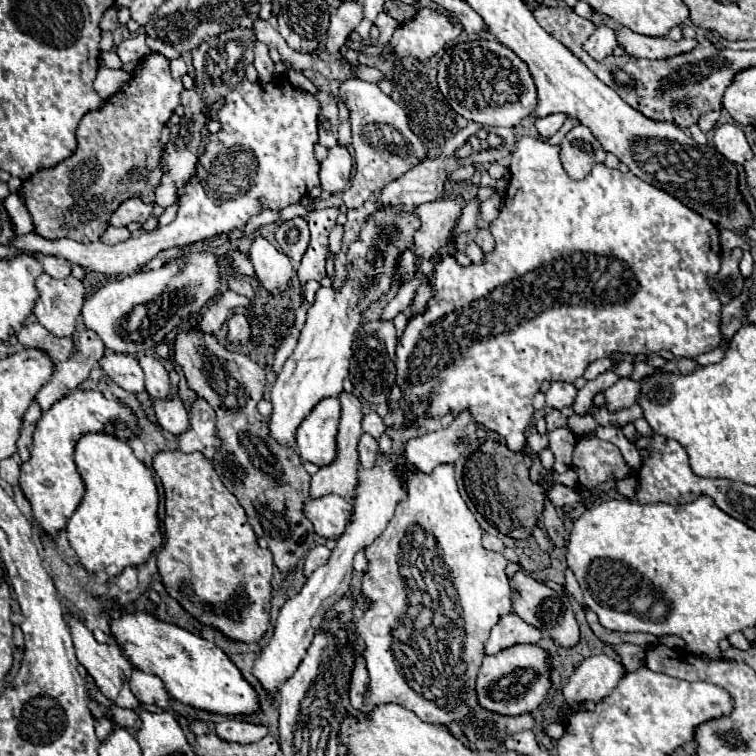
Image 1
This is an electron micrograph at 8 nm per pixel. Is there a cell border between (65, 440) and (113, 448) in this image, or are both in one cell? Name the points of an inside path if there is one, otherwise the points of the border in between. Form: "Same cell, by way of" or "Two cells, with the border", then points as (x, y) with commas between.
Two cells, with the border (83, 483), (74, 455), (76, 445), (84, 435), (106, 433), (106, 435), (113, 435), (122, 441), (129, 442)

